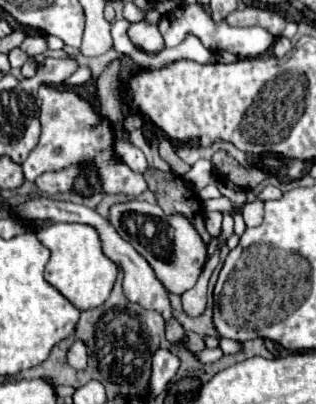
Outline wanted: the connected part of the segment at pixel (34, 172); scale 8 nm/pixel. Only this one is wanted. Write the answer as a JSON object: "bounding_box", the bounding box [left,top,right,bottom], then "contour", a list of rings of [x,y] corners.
{"bounding_box":[21,85,147,197],"contour":[[[53,85],[39,87],[41,97],[41,135],[37,147],[29,153],[27,161],[21,165],[27,181],[35,181],[45,171],[61,171],[71,165],[95,167],[101,179],[101,191],[107,195],[129,195],[139,197],[147,191],[147,181],[143,173],[131,171],[121,159],[115,157],[113,127],[101,117],[93,105],[75,91],[65,91]]]}

